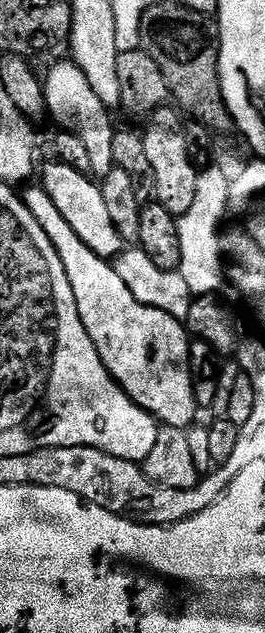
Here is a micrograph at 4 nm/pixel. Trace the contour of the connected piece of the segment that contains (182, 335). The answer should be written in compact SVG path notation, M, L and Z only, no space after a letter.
M39 185L30 187L26 188L27 192L22 192L23 203L29 209L29 213L37 217L37 225L45 229L49 241L53 241L61 257L61 265L65 265L65 273L69 277L69 285L73 285L73 297L77 301L77 313L81 313L81 325L85 325L85 333L89 333L101 361L107 367L107 372L142 411L147 411L162 426L190 428L196 422L197 404L193 397L193 381L189 377L191 343L186 326L169 313L137 301L115 272L114 266L97 253L93 253L93 249L89 249L85 241L81 241L77 233L73 233L69 221L61 217L49 193L45 193Z

